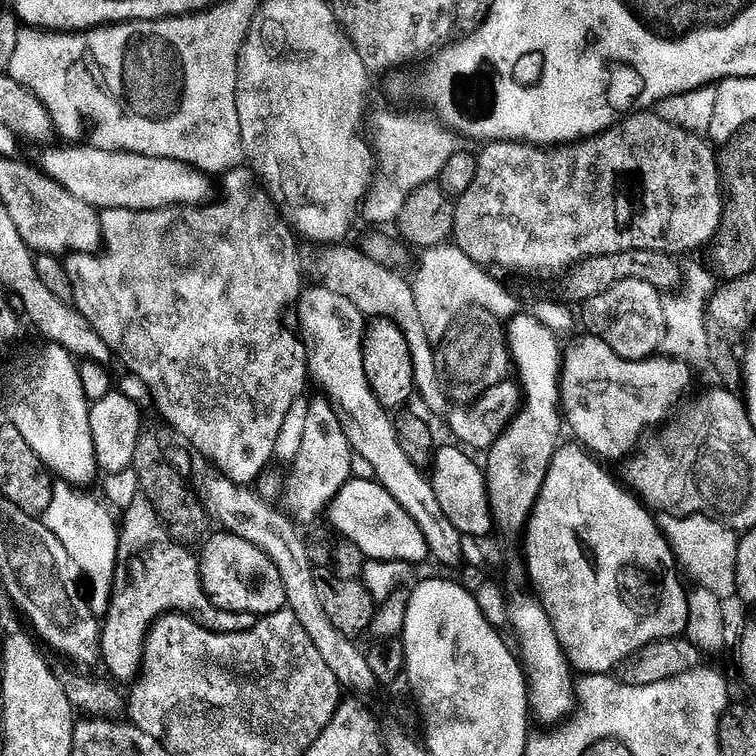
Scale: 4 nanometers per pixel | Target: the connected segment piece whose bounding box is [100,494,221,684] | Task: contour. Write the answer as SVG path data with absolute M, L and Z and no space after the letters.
M143 494L136 496L121 516L115 592L102 622L100 658L115 683L130 684L137 681L143 671L148 635L157 620L172 611L187 614L200 628L219 635L212 616L221 610L210 602L200 585L199 559L169 535L152 500Z

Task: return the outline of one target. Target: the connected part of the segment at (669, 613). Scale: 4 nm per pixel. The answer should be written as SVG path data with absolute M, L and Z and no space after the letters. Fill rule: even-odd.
M561 447L558 456L561 461L564 459L564 464L570 471L580 471L580 480L564 488L564 480L556 470L549 471L540 497L528 518L526 528L534 530L526 530L522 556L527 563L527 579L554 626L569 665L580 674L608 674L619 669L625 660L635 656L646 646L683 637L688 631L688 597L686 589L680 585L678 566L610 566L610 548L604 546L616 548L616 544L658 544L665 533L656 525L657 517L627 487L619 488L595 464L597 461L583 447L575 447ZM630 596L672 598L668 604L648 604L652 606L652 620L644 620L644 610L640 606L638 620L638 610L630 608Z

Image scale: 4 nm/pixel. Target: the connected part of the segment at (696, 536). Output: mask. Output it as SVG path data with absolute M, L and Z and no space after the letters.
M680 518L670 531L670 543L678 553L681 565L688 567L695 583L701 588L710 590L720 601L728 602L736 596L736 563L740 536L719 519Z

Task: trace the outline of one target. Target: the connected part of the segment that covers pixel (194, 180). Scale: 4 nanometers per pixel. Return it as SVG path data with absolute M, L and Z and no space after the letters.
M99 146L56 147L45 154L42 170L97 210L125 208L131 212L153 212L159 208L200 206L212 192L208 181L211 179L205 173L177 160L159 160L133 152L107 152Z

